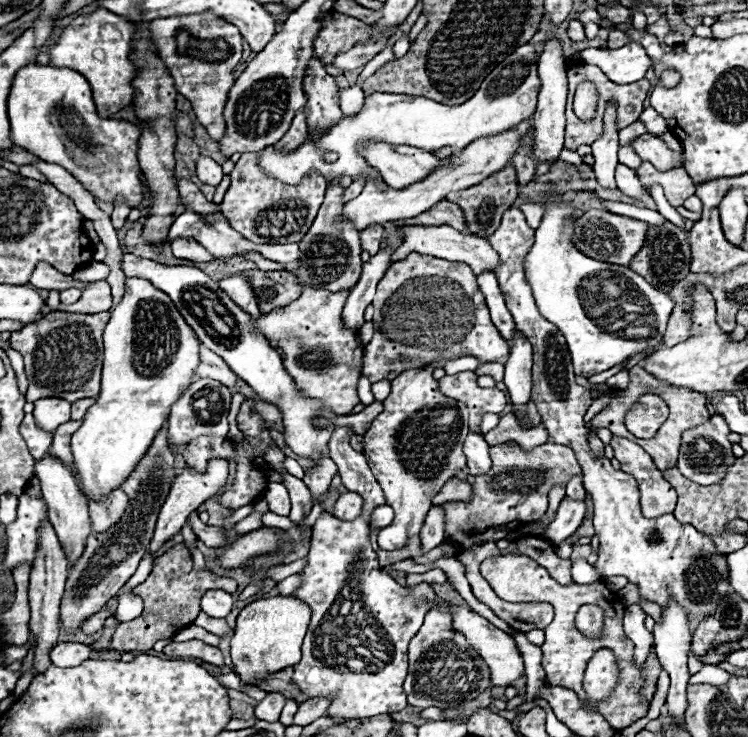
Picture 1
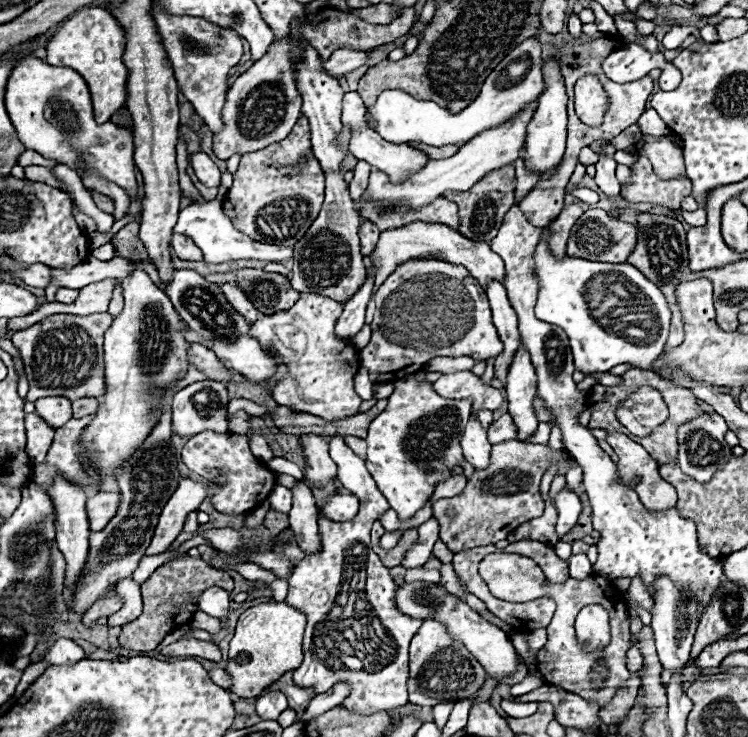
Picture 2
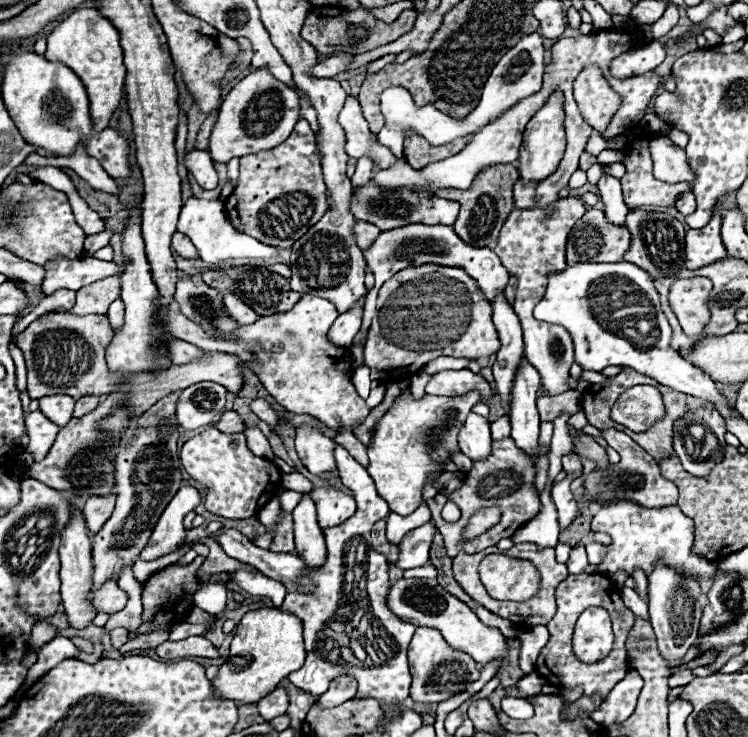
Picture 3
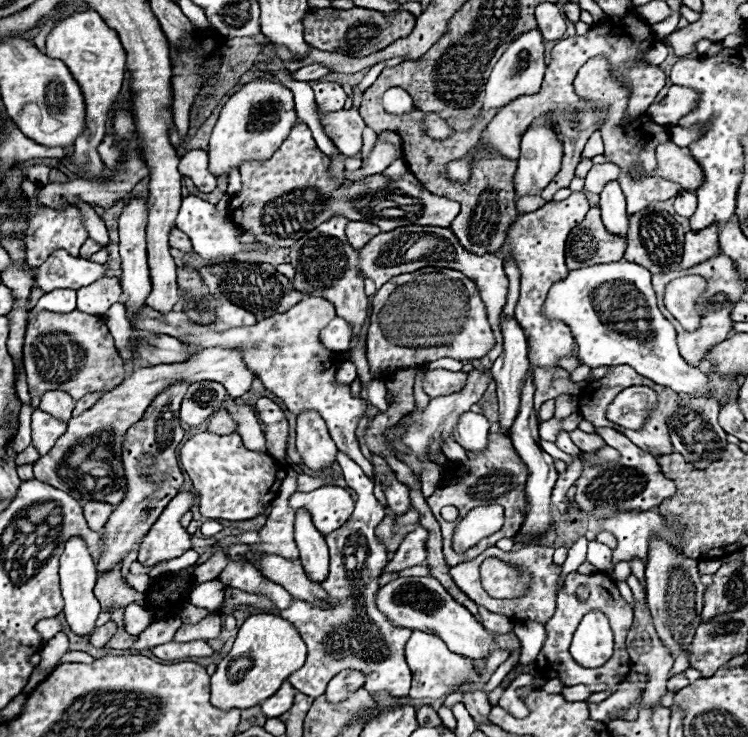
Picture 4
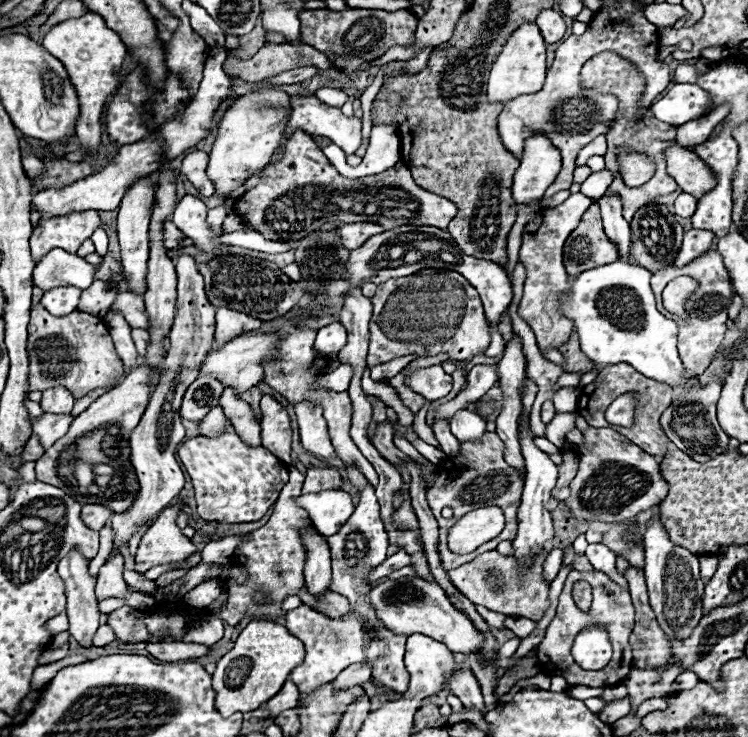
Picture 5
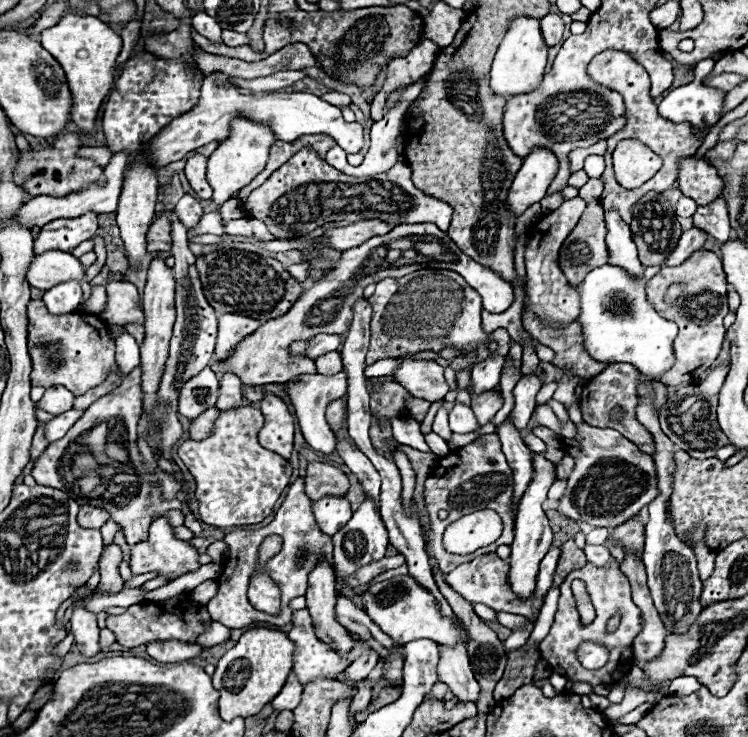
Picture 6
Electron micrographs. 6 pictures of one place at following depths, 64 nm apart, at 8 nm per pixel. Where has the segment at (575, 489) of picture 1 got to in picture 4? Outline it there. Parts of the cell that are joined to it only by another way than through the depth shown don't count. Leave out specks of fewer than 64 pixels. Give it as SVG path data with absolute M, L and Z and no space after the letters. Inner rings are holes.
M539 439L539 445L541 448L550 454L553 458L564 460L566 464L570 464L572 460L574 460L574 456L568 456L568 454L564 454L562 450L559 450L555 443L546 442L545 440Z

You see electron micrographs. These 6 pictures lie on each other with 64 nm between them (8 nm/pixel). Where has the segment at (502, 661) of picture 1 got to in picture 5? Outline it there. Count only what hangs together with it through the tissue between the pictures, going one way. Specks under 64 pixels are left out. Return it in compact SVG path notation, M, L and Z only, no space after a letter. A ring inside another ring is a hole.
M418 576L388 580L372 588L370 600L378 618L388 624L388 628L396 634L428 634L430 638L444 642L452 652L460 652L466 656L476 654L484 644L484 634L472 624L472 620L464 612L460 612L448 600L436 580L424 580Z

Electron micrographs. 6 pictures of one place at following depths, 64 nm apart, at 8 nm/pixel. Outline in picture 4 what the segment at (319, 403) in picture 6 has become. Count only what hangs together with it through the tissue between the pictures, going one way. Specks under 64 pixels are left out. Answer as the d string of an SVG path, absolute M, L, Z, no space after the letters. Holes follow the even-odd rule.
M344 362L344 366L340 366L338 370L338 382L344 382L344 384L352 384L354 378L356 378L356 366L352 362ZM312 412L297 415L296 446L304 464L312 472L322 472L330 468L338 452L324 426L324 420Z

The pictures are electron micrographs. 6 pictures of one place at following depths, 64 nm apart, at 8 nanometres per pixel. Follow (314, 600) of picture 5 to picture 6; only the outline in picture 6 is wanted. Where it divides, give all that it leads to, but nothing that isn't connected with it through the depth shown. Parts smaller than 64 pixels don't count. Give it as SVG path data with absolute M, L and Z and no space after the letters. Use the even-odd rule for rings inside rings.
M338 594L336 596L336 606L334 606L334 616L336 620L348 628L350 632L358 634L362 640L366 640L374 650L378 650L382 656L386 656L392 648L392 640L388 634L384 634L370 618L366 612L356 608L346 596Z

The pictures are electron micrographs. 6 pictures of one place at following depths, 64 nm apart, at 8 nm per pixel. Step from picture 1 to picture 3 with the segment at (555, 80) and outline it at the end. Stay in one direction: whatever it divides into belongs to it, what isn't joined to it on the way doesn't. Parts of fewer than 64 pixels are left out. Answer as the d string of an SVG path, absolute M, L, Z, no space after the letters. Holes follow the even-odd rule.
M552 92L546 104L532 116L526 126L524 142L520 150L520 176L524 182L540 182L556 172L566 148L566 132L564 132L564 96L562 92Z

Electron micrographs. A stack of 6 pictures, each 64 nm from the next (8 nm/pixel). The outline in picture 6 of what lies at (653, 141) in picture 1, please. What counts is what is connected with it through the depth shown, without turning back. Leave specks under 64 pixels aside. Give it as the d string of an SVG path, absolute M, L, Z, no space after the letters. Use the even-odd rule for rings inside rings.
M686 156L678 160L678 184L682 194L688 194L696 204L708 204L722 190L722 178L716 168L702 158Z

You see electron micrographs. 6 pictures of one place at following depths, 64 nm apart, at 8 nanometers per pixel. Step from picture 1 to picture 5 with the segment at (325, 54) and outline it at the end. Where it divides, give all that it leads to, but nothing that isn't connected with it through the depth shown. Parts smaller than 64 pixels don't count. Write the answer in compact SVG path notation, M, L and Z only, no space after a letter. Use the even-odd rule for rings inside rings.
M328 8L322 10L304 10L300 12L302 34L300 40L304 44L314 46L324 52L330 60L334 60L344 74L354 74L356 68L372 58L384 54L384 50L396 44L412 42L412 32L416 30L418 18L408 10L384 12L384 10L364 10L364 8L348 8L342 12L334 12Z

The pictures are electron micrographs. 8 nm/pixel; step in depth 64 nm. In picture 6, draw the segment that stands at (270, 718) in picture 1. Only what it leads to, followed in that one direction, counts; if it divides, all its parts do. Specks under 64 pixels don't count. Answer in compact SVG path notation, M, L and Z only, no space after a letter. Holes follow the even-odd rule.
M290 674L288 680L286 680L286 684L284 684L284 688L280 690L280 694L272 700L272 708L276 712L280 712L280 710L294 710L300 704L302 690L304 688L300 688L300 684L296 682L296 676Z

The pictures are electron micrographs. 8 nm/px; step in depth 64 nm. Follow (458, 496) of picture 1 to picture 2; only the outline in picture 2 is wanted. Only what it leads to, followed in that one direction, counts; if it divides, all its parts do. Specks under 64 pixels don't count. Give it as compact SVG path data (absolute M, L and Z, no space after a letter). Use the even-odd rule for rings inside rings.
M452 474L450 478L446 478L444 480L444 484L440 484L436 490L434 490L434 494L432 494L432 500L430 502L436 502L436 500L440 500L440 498L454 498L454 496L458 496L458 494L462 494L464 492L464 488L466 488L466 476L458 476L458 474Z

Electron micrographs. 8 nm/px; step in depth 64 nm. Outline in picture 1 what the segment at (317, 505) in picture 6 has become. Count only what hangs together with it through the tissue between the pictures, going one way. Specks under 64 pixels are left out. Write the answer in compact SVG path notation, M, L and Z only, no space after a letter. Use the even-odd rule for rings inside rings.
M270 482L268 484L268 490L264 492L264 498L270 506L270 510L274 514L280 514L280 516L286 516L290 512L290 498L288 498L288 490L282 486L282 484L276 484L276 482ZM346 492L338 498L334 506L334 516L340 520L356 520L362 514L364 500L356 492Z

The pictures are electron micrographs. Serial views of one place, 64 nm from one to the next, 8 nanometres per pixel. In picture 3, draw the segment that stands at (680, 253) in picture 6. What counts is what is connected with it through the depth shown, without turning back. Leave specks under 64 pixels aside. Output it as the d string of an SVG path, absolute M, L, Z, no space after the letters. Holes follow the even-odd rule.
M718 202L714 206L708 226L686 232L686 268L688 270L698 270L702 266L730 258L720 238L722 208L724 208L724 202Z

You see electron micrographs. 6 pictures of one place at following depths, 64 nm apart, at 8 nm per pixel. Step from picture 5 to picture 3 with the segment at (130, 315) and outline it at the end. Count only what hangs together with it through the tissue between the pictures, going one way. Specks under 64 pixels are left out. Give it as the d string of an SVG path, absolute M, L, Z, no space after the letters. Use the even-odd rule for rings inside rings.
M304 294L292 310L278 312L272 316L262 316L254 324L242 326L236 334L230 338L220 336L208 336L202 332L200 326L186 320L184 314L170 310L170 322L164 326L178 338L190 344L200 346L206 352L228 352L238 354L240 358L250 358L248 350L256 356L258 368L250 366L260 382L266 386L266 390L276 398L278 404L282 404L286 410L294 414L310 414L316 416L320 422L324 422L330 428L342 428L342 432L334 438L340 442L362 466L368 466L366 446L352 434L352 426L364 416L368 416L370 408L366 408L366 402L356 394L354 384L350 380L352 374L352 354L348 348L336 346L328 340L328 330L332 322L338 318L336 306L318 296Z

